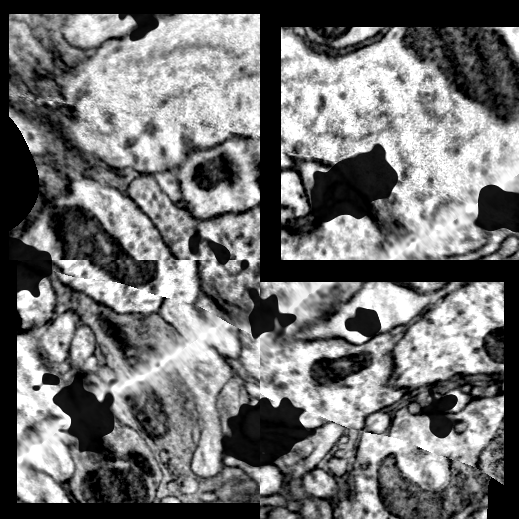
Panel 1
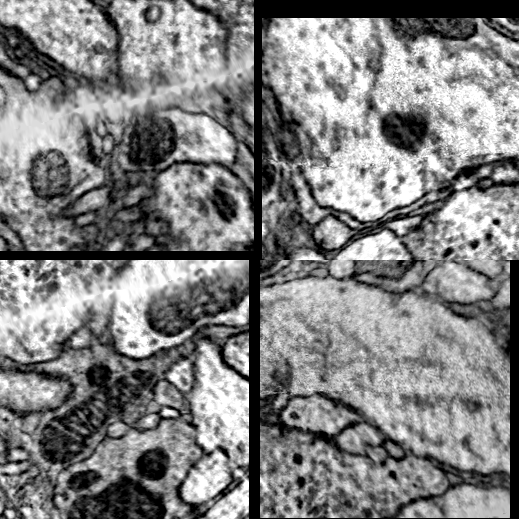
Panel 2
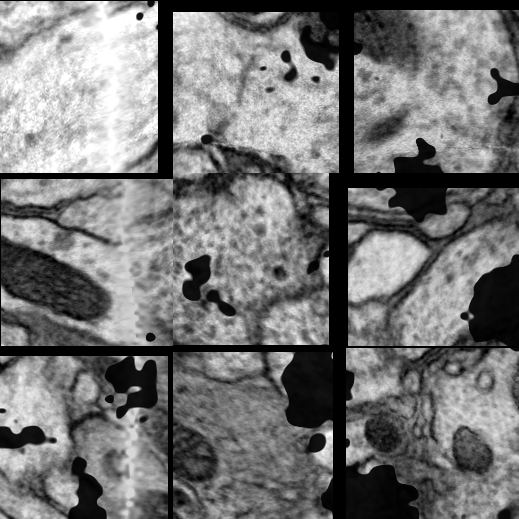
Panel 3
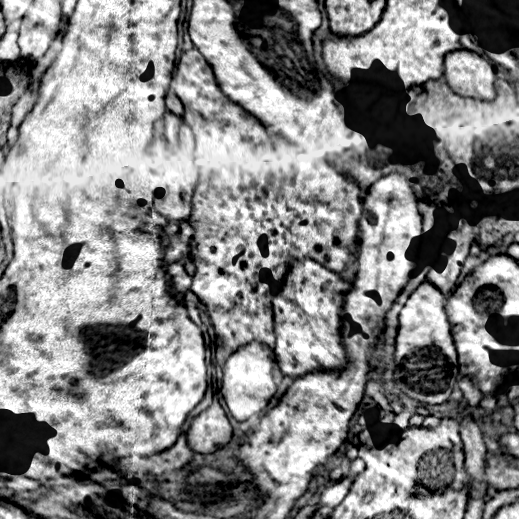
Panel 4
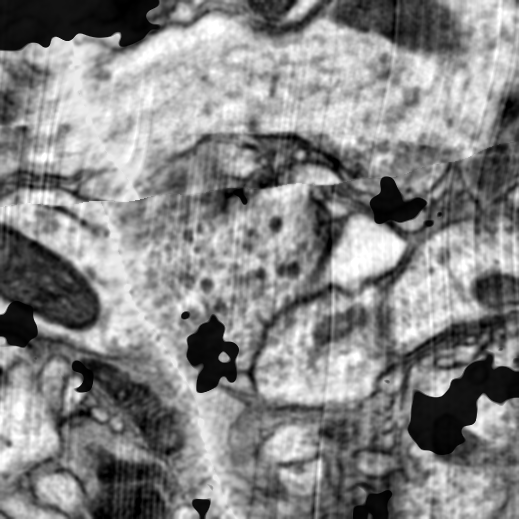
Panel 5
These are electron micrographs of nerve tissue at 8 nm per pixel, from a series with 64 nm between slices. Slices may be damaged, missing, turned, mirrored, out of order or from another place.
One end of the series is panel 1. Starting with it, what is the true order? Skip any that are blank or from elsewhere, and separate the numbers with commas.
1, 5, 3, 2, 4

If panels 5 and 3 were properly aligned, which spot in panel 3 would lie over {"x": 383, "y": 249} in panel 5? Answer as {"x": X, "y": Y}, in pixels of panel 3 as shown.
{"x": 400, "y": 265}

